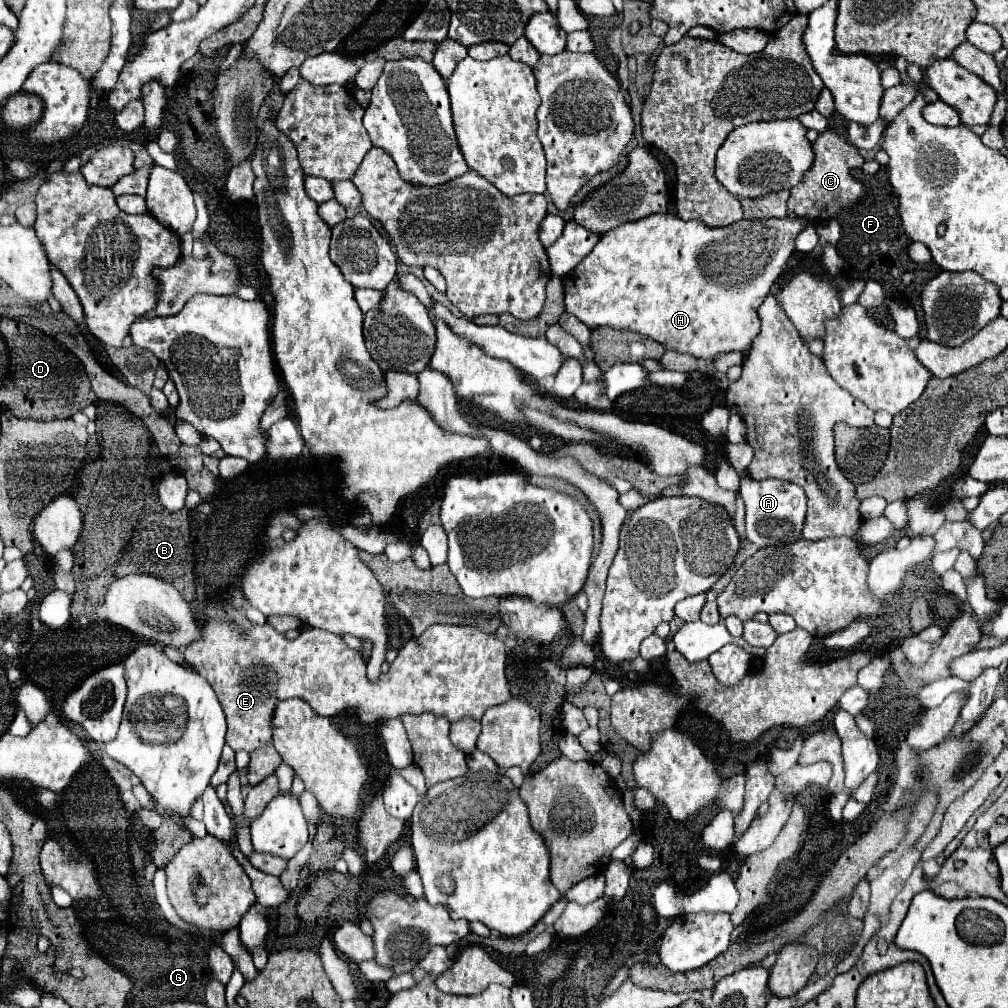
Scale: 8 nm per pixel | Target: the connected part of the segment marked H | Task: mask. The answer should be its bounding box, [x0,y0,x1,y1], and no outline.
[565,214,809,358]

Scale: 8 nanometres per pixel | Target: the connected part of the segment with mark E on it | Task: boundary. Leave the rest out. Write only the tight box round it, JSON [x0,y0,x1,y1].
[185,606,511,752]

